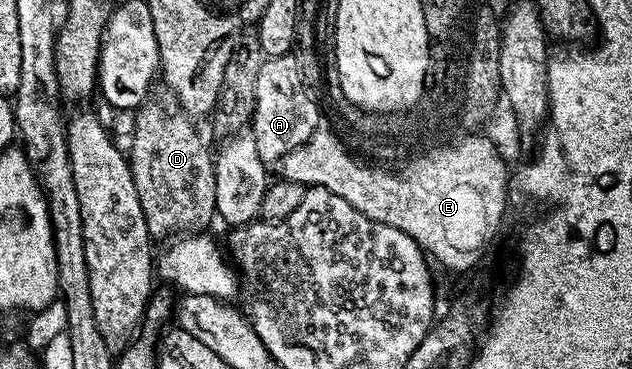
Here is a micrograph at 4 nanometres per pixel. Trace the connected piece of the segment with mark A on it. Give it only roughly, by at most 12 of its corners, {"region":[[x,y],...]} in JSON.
{"region":[[296,56],[259,67],[251,132],[276,166],[322,124]]}

